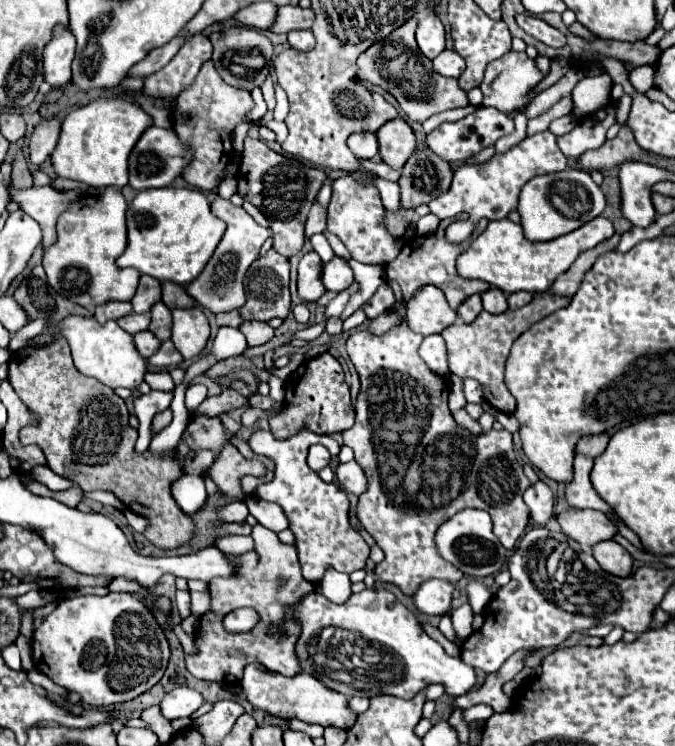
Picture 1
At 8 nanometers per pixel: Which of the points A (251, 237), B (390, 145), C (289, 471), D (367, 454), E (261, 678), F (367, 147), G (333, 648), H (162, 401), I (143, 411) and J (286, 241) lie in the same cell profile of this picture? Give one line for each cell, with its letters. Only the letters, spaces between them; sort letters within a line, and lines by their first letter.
A
B
C
D
E
F
G
H I
J

